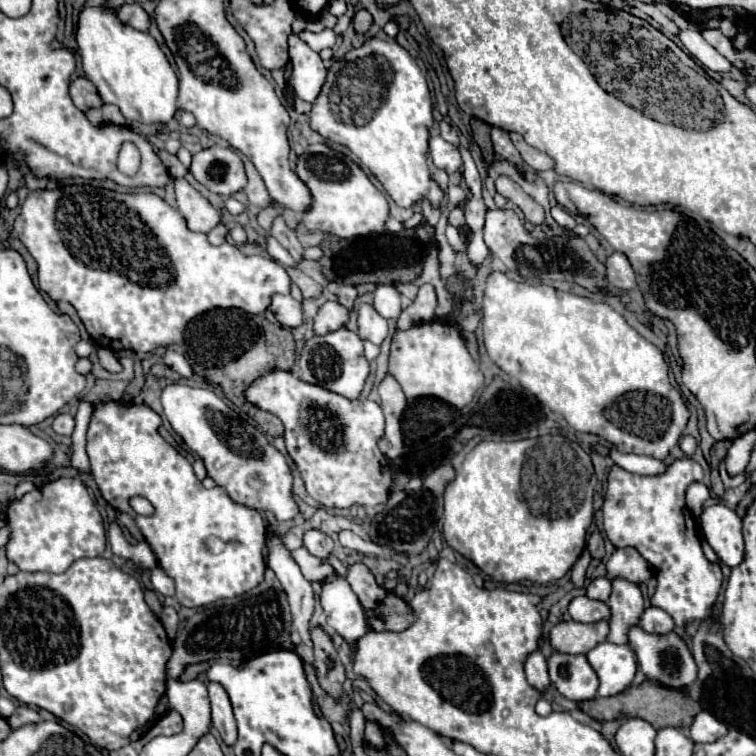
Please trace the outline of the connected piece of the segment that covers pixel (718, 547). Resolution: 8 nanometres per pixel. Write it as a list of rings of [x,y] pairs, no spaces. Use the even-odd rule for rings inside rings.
[[[726,504],[708,506],[700,516],[700,528],[722,564],[734,568],[744,558],[742,520]]]

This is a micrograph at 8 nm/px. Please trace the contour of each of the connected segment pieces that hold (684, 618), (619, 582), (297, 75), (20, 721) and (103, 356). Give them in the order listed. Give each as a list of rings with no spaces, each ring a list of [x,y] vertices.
[[[684,456],[674,460],[666,472],[658,474],[658,476],[640,476],[640,474],[632,474],[622,470],[620,466],[612,466],[608,472],[608,488],[606,488],[606,496],[604,496],[604,506],[602,506],[602,514],[604,514],[604,532],[610,538],[610,542],[616,548],[626,548],[632,546],[636,548],[652,566],[654,576],[658,580],[656,586],[656,594],[652,598],[652,604],[662,608],[664,612],[668,612],[672,616],[672,620],[676,622],[676,626],[684,626],[692,620],[704,620],[710,616],[712,606],[718,598],[720,586],[722,586],[722,570],[720,564],[712,564],[706,560],[702,546],[700,546],[700,538],[696,534],[696,522],[692,512],[686,506],[686,490],[690,484],[700,482],[702,480],[702,466]]]
[[[614,578],[612,596],[608,604],[612,608],[608,640],[614,644],[626,644],[628,628],[638,624],[644,610],[644,600],[642,600],[642,592],[638,584],[626,582],[624,578]]]
[[[290,36],[288,52],[290,52],[290,66],[292,66],[290,84],[296,96],[306,102],[314,102],[326,80],[326,68],[322,64],[322,58],[298,36]]]
[[[20,704],[20,706],[16,708],[16,712],[8,718],[8,722],[10,722],[12,728],[20,728],[20,726],[24,726],[24,724],[36,724],[38,720],[40,720],[38,712],[36,712],[34,708],[26,706],[26,704]]]
[[[98,348],[96,354],[98,354],[98,360],[100,360],[100,364],[102,364],[104,370],[108,370],[112,374],[122,372],[122,364],[120,364],[120,360],[118,360],[118,356],[114,352],[110,352],[106,348]]]

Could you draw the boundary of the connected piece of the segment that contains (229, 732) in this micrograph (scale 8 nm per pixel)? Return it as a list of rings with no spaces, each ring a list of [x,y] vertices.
[[[208,682],[206,686],[208,686],[210,702],[212,702],[212,724],[220,732],[222,740],[228,746],[234,746],[234,742],[236,742],[236,720],[232,714],[230,698],[228,698],[226,690],[222,688],[222,684]]]

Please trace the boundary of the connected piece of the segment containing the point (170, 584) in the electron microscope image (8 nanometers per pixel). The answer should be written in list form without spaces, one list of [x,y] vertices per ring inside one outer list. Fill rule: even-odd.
[[[160,566],[152,570],[152,586],[156,592],[162,592],[164,596],[174,596],[174,580]]]

